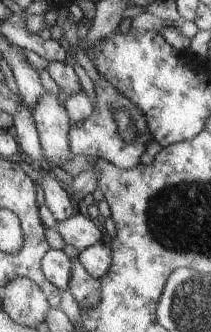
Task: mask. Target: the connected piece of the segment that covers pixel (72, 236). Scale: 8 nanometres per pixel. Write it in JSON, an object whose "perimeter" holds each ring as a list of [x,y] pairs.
{"perimeter":[[[78,213],[65,221],[57,222],[55,229],[61,234],[67,245],[73,245],[79,251],[104,240],[98,222]]]}

